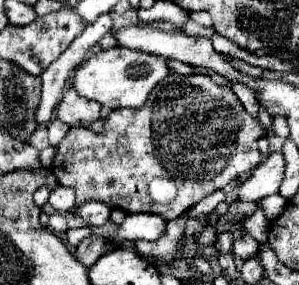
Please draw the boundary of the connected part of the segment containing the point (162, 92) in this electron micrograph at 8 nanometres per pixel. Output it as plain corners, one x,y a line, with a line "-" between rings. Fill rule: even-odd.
171,73
161,79
161,83
157,83
145,107
137,111
111,111
105,119
103,133
81,127
69,129
63,141
57,145
57,155
51,169
57,179
61,179
61,185
75,189
77,207
73,213
81,203
95,199
125,213
153,213
163,215
167,221
173,221
189,211
195,203
199,203
205,195
223,189
231,179
253,171
261,163
257,141
263,135
263,125
243,109
233,91
215,85
209,75
185,77
-
163,179
169,179
169,183
175,185
175,195
163,195

